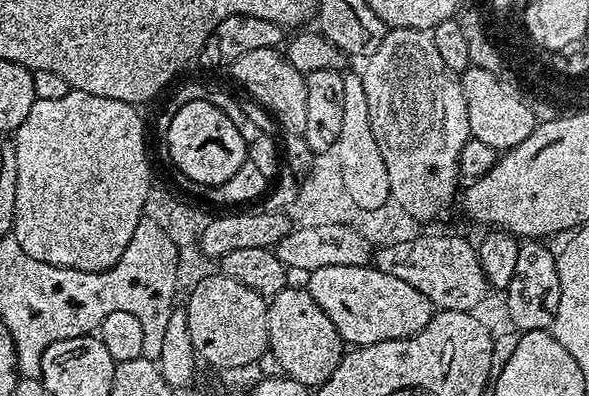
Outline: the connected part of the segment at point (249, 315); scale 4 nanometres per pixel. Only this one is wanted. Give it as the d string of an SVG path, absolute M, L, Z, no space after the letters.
M214 272L192 288L187 298L190 339L201 363L209 362L220 370L259 363L268 350L268 302L263 296L250 292L238 280Z

